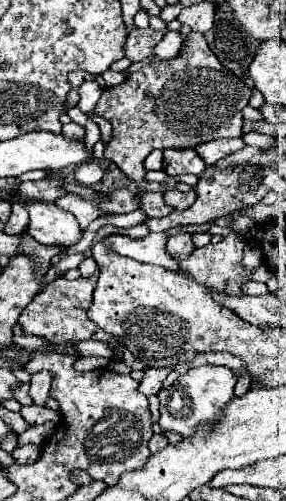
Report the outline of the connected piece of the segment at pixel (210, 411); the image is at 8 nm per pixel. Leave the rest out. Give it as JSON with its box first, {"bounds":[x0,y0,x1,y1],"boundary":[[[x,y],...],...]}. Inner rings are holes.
{"bounds":[157,366,237,436],"boundary":[[[199,366],[183,372],[181,376],[177,376],[175,382],[165,384],[157,394],[161,402],[159,406],[161,428],[179,432],[181,436],[189,436],[191,432],[195,432],[199,424],[209,420],[219,420],[225,404],[233,400],[235,382],[237,382],[237,376],[225,366]]]}

